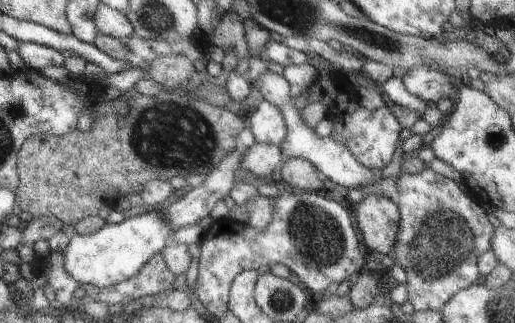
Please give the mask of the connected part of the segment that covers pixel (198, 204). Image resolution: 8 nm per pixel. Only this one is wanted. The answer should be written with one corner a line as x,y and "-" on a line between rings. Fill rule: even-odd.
232,148
216,166
212,166
204,174
204,180
200,185
186,188
186,194
182,198
166,203
160,210
124,218
120,224
105,224
93,234
73,234
66,248
62,250
62,266
66,273
75,282
96,287
117,284
134,276
152,254
156,254
168,244
173,231
187,224
198,223
200,219
208,216
216,202
228,194
235,184
234,170
239,167
241,154
240,150

